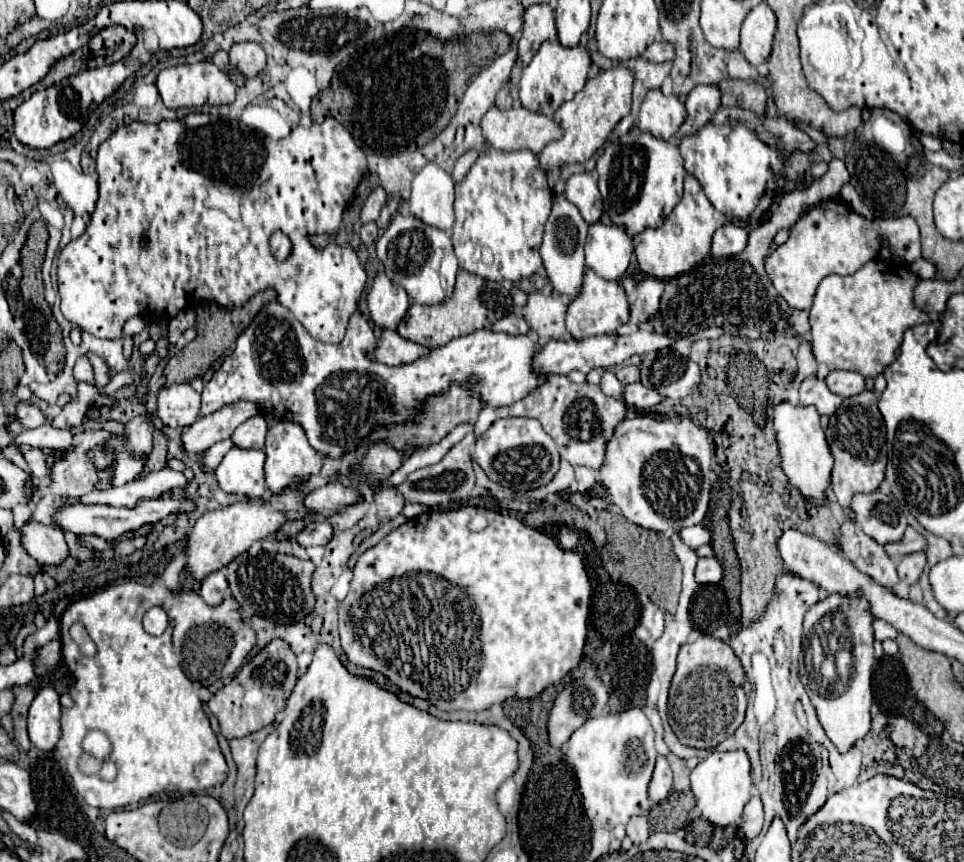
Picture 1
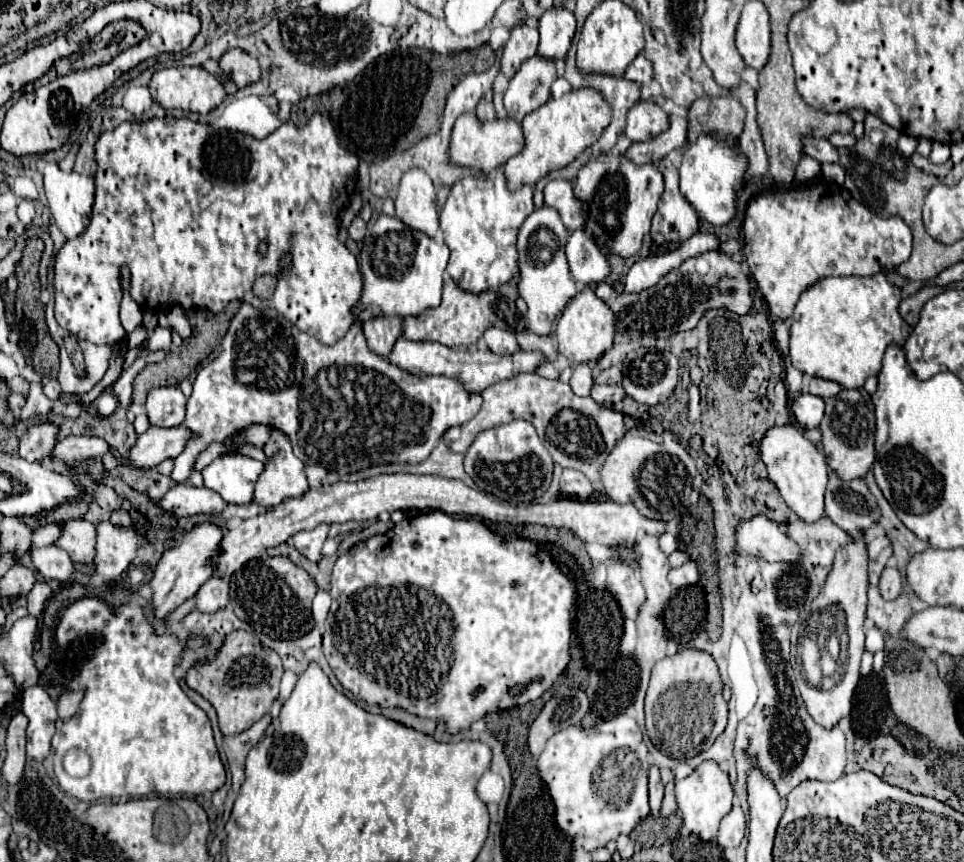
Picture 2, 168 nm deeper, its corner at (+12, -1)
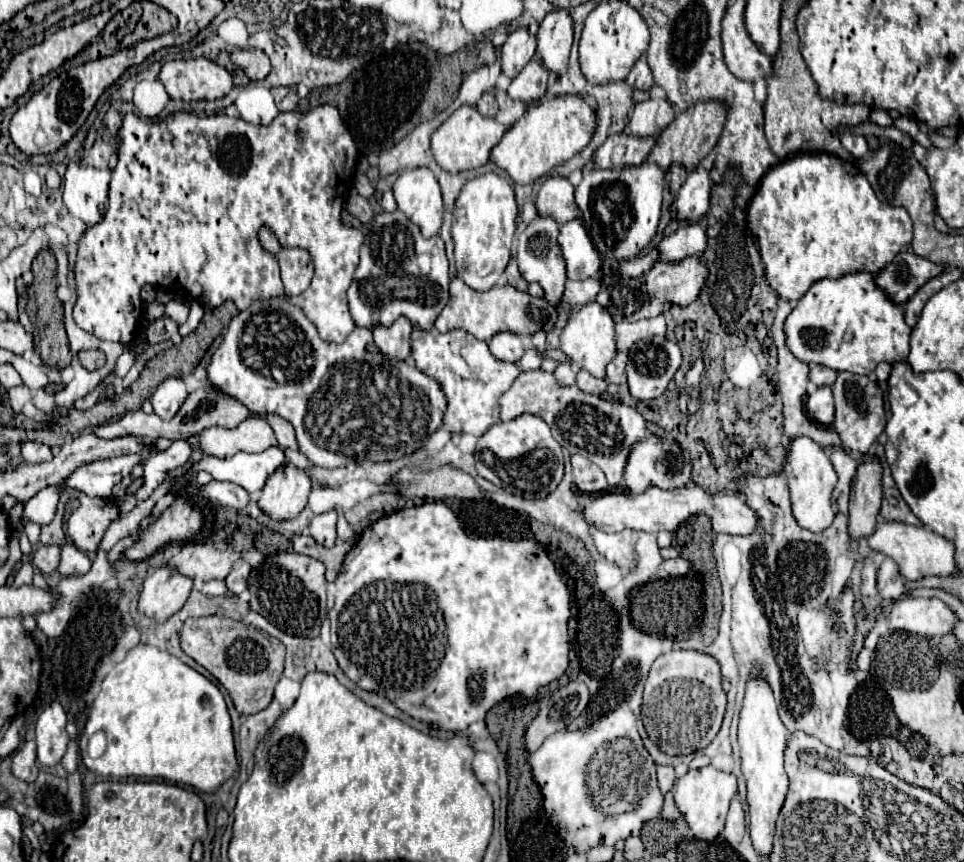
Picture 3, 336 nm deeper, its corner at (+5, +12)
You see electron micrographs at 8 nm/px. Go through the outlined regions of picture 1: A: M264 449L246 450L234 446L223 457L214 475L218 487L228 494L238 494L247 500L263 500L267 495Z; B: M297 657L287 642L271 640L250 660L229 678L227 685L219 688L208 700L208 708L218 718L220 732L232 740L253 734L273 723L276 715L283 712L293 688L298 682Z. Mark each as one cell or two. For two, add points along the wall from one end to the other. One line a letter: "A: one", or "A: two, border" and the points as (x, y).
A: one
B: one

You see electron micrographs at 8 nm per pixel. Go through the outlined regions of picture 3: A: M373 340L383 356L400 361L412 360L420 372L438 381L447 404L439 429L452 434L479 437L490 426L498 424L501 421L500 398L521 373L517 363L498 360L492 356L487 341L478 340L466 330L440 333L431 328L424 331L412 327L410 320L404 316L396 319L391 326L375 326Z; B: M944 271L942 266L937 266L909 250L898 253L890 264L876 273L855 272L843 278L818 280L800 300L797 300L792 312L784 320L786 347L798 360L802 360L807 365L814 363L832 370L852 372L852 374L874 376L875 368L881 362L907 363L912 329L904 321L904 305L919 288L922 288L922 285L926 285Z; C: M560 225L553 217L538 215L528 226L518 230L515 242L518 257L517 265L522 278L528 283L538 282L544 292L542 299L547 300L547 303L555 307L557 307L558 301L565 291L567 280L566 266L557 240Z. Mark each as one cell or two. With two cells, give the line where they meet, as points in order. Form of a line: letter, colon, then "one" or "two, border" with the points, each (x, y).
A: two, border (413, 327), (410, 333), (411, 359)
B: two, border (873, 273), (873, 281), (895, 303), (900, 303), (903, 306)
C: one

